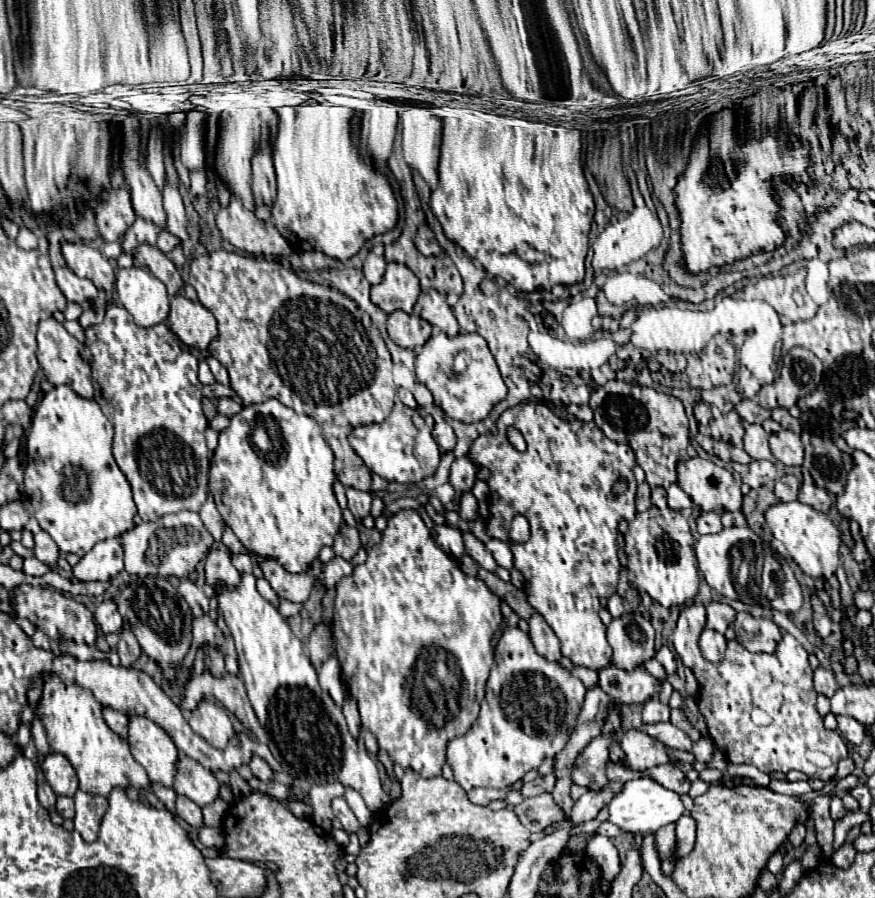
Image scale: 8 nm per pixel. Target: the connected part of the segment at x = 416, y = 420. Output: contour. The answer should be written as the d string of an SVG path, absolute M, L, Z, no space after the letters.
M396 399L390 415L382 423L372 425L360 425L356 427L348 437L352 449L362 457L366 467L372 473L378 473L386 481L398 481L398 483L418 483L424 477L434 475L440 451L438 443L434 441L428 425L424 419L404 403Z

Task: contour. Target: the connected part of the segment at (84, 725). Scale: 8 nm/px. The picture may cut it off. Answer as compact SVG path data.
M56 673L44 683L44 693L36 709L36 717L44 723L50 753L64 755L74 767L80 789L86 793L108 797L114 787L138 787L150 789L150 779L140 763L130 753L130 745L126 739L118 737L106 721L102 721L104 705L98 705L98 699L80 685L64 683Z

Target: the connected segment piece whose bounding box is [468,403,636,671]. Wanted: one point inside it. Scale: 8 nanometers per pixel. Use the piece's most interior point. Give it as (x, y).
(562, 483)

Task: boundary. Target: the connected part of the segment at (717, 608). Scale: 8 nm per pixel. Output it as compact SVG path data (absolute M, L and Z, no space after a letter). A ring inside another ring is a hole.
M712 601L708 607L706 607L706 613L708 613L708 623L706 627L710 629L716 629L720 633L726 631L726 627L734 621L736 617L736 611L726 605L726 603L718 603L718 601Z

